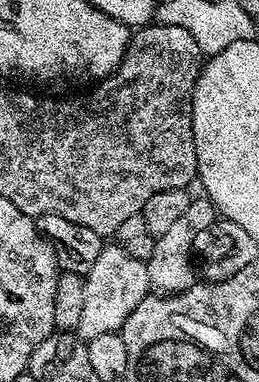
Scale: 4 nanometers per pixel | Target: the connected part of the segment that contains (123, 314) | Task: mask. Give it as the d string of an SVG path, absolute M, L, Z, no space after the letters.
M115 243L105 244L97 261L94 262L94 267L90 267L90 271L84 277L84 282L86 283L86 304L82 306L82 319L78 322L75 332L85 342L94 339L94 335L106 335L120 330L126 323L130 311L134 311L134 307L138 307L138 303L142 303L142 299L150 293L147 264L134 259L134 255L130 255L122 246Z

